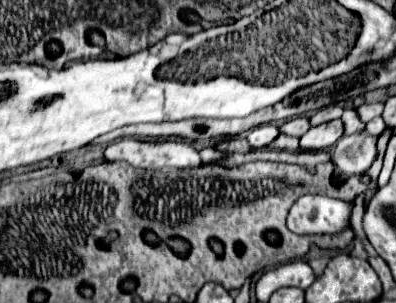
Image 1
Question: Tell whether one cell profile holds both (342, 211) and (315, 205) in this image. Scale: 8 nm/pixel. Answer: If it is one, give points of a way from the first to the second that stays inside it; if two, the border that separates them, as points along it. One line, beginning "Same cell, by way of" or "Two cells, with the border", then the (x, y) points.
Same cell, by way of (338, 208)

